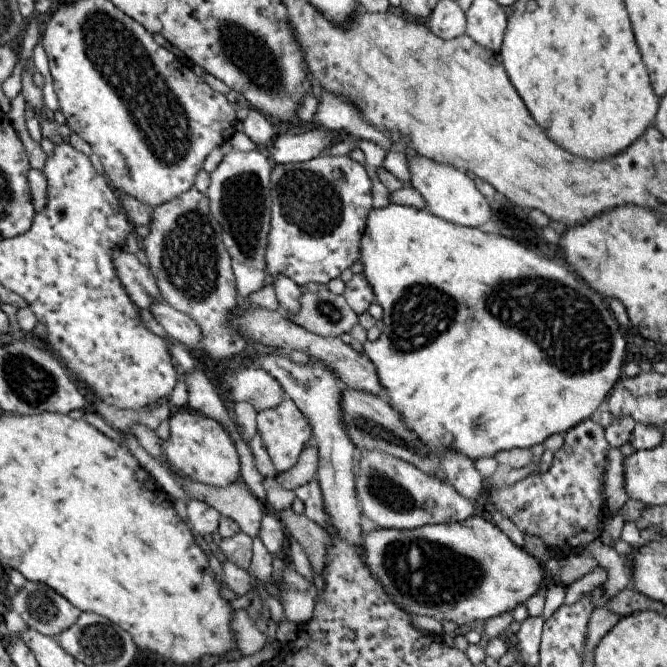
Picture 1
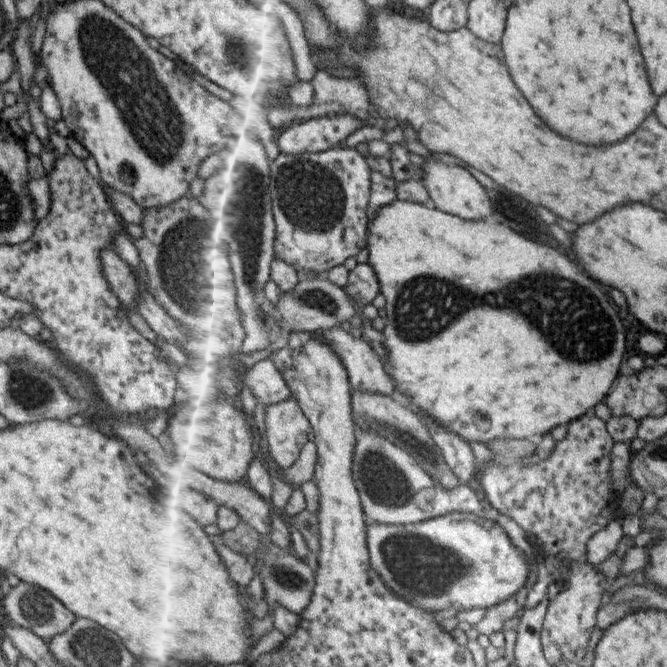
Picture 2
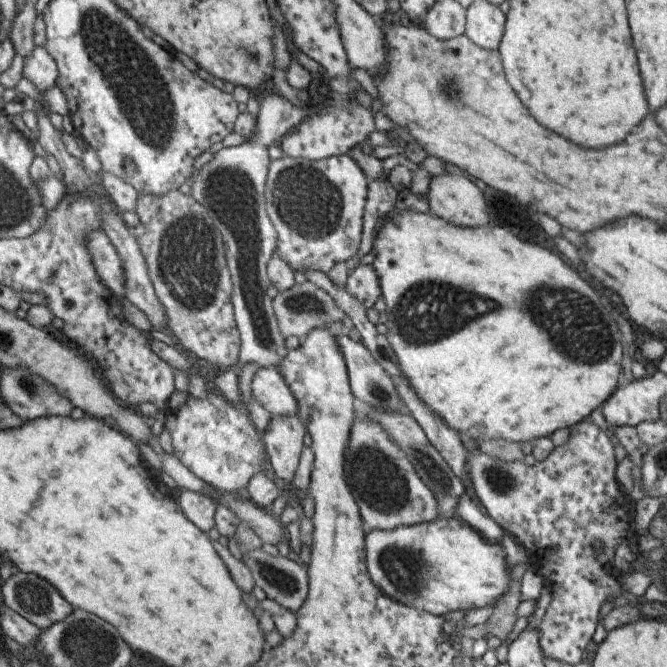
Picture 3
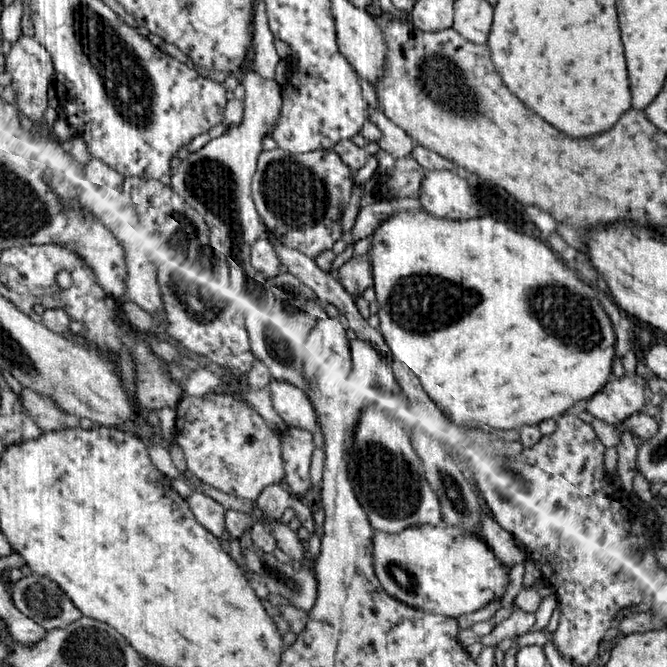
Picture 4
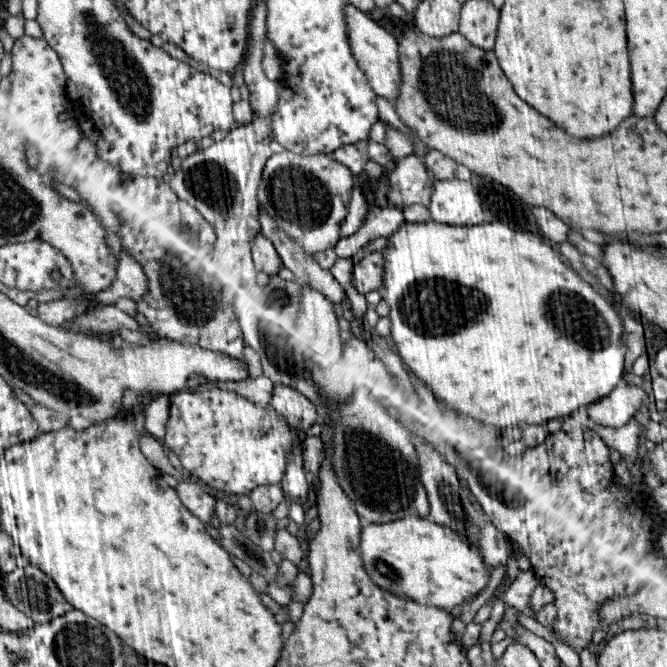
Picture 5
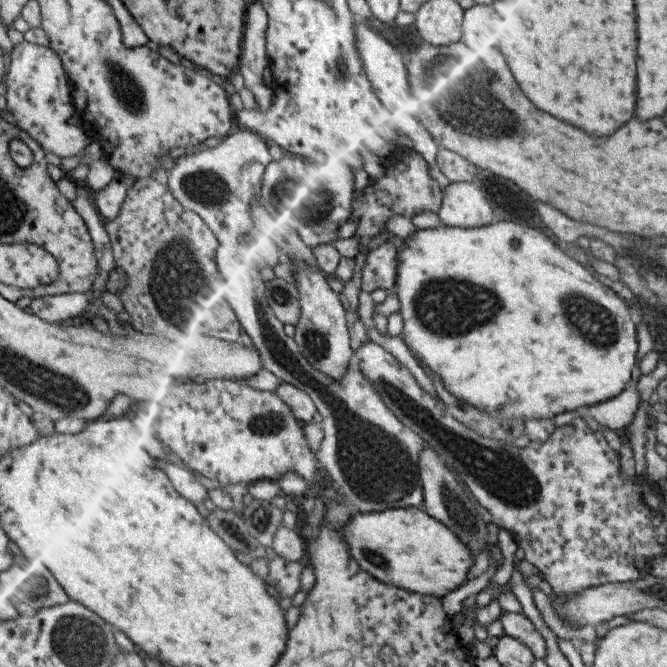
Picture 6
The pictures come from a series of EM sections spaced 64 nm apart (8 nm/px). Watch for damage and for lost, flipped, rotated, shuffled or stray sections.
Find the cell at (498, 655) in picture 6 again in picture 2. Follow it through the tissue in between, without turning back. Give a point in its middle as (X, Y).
(528, 658)

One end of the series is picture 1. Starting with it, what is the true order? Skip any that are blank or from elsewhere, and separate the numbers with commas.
1, 2, 3, 4, 5, 6

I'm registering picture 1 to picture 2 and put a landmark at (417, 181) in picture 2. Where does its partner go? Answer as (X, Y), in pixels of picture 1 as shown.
(416, 187)

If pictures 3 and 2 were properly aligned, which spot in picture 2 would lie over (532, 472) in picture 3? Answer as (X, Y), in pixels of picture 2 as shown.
(533, 466)

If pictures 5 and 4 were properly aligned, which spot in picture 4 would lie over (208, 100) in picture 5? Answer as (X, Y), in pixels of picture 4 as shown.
(202, 97)

